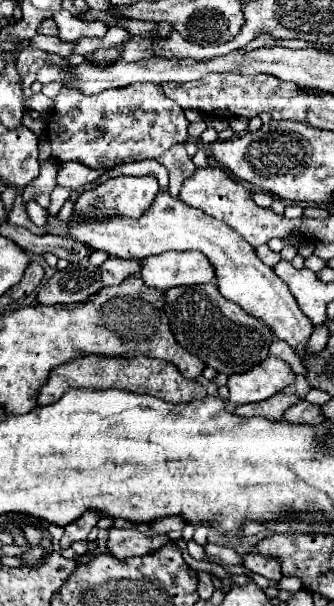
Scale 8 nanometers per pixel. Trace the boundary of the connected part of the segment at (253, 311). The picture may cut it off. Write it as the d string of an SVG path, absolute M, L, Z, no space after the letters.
M160 192L152 202L152 206L144 212L144 216L138 219L116 216L110 220L110 224L106 224L106 218L68 220L66 228L72 240L84 242L90 250L94 252L102 250L108 256L116 256L124 260L144 260L148 256L158 256L168 250L202 252L216 270L216 284L220 294L230 302L238 304L250 316L266 322L278 340L284 340L288 346L294 348L300 360L306 360L308 356L306 344L314 330L312 322L300 312L288 286L274 274L274 270L262 264L254 248L222 220L216 220L196 208L188 208L178 198Z

